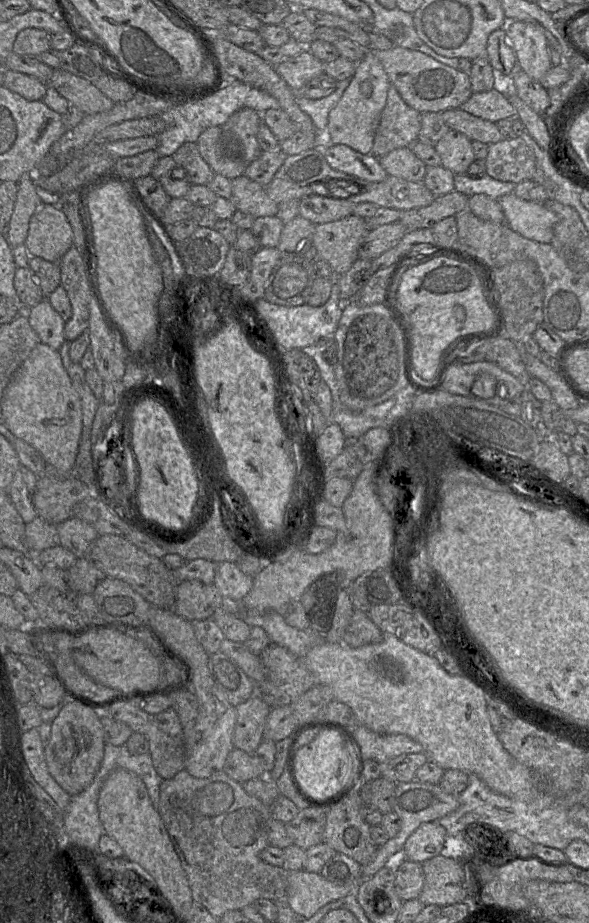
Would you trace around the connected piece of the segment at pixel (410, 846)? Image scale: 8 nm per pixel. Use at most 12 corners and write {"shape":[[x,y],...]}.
{"shape":[[437,821],[407,838],[399,857],[423,864],[440,855],[446,836]]}

